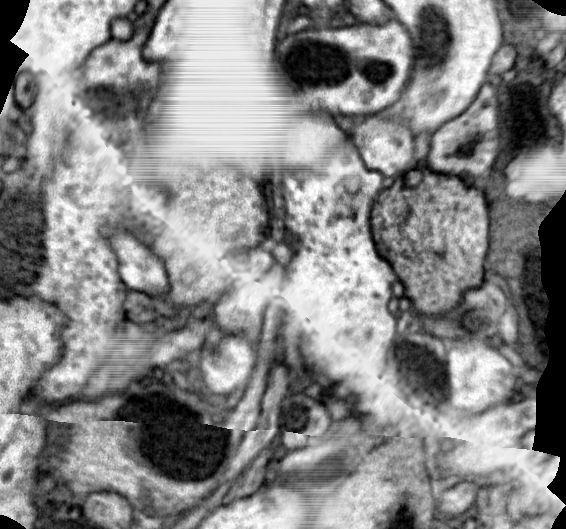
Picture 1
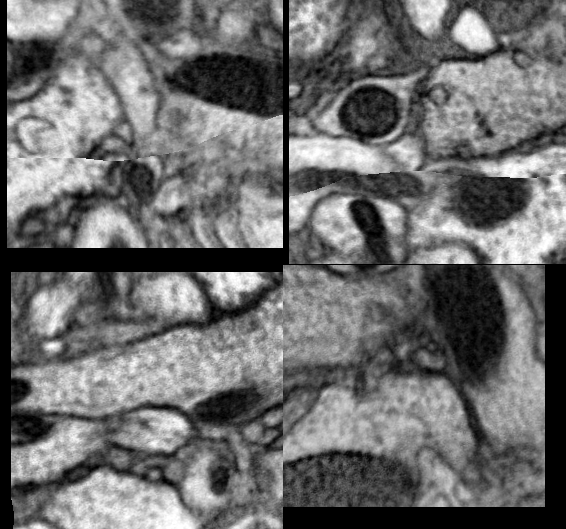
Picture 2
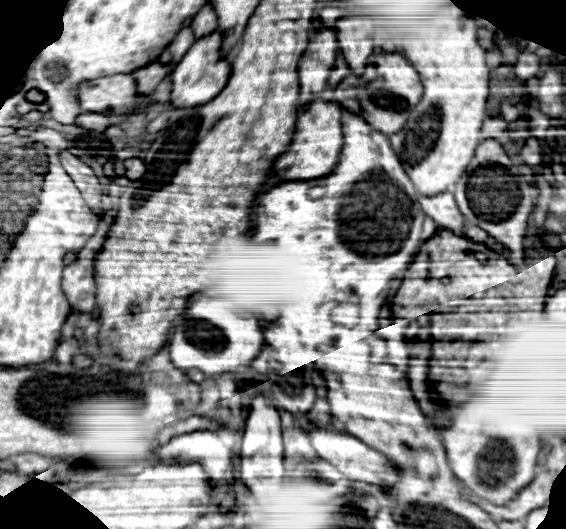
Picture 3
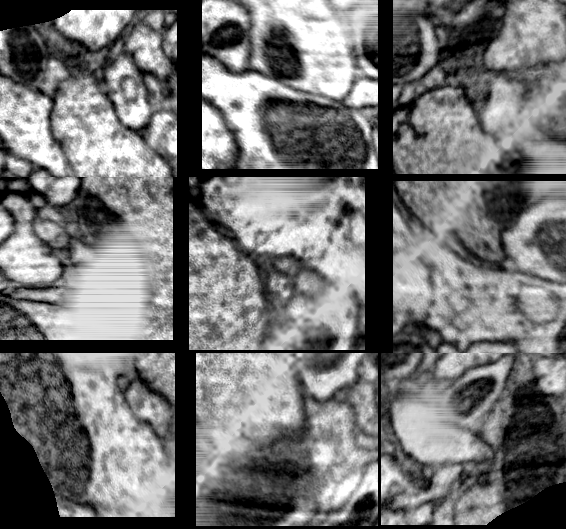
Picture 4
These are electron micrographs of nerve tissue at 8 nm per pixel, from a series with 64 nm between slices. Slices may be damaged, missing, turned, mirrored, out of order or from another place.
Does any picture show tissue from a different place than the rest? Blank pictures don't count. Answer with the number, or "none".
none

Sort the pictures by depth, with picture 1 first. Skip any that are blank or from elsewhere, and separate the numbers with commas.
1, 2, 3, 4

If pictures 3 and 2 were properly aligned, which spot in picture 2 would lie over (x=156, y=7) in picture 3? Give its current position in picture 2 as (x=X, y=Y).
(x=113, y=507)

